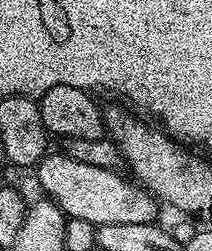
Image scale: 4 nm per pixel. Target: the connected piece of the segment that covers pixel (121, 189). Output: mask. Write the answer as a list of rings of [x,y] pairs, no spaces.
[[[57,150],[50,151],[37,163],[36,172],[37,184],[45,191],[42,193],[55,201],[68,218],[83,218],[98,226],[115,222],[151,224],[158,219],[158,201],[132,179],[124,180],[120,171],[87,166],[87,162],[68,159],[64,151]]]

